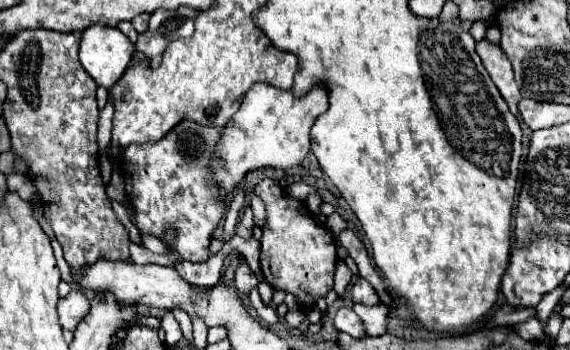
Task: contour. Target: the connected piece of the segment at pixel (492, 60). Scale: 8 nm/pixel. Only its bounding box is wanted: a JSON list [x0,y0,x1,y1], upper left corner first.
[476,40,520,114]

